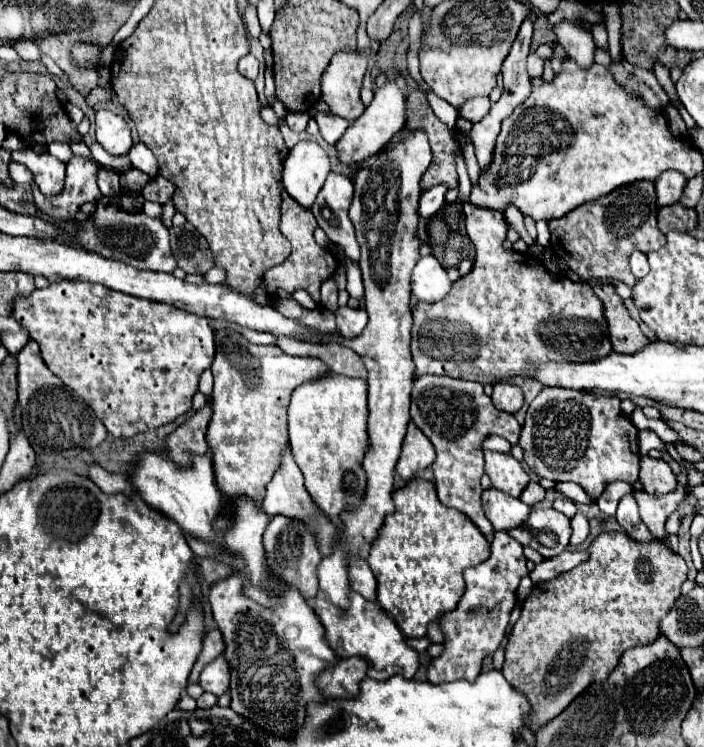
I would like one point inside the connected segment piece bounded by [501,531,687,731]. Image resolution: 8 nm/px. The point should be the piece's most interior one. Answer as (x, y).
(573, 629)

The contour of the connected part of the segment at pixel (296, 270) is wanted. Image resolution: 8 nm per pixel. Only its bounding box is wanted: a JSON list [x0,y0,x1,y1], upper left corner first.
[265,187,339,303]

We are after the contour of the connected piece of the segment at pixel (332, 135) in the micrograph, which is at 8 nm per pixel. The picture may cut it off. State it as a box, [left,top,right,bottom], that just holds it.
[315,111,349,145]

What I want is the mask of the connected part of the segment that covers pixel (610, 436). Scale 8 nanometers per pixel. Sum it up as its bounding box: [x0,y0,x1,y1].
[519,387,639,497]

